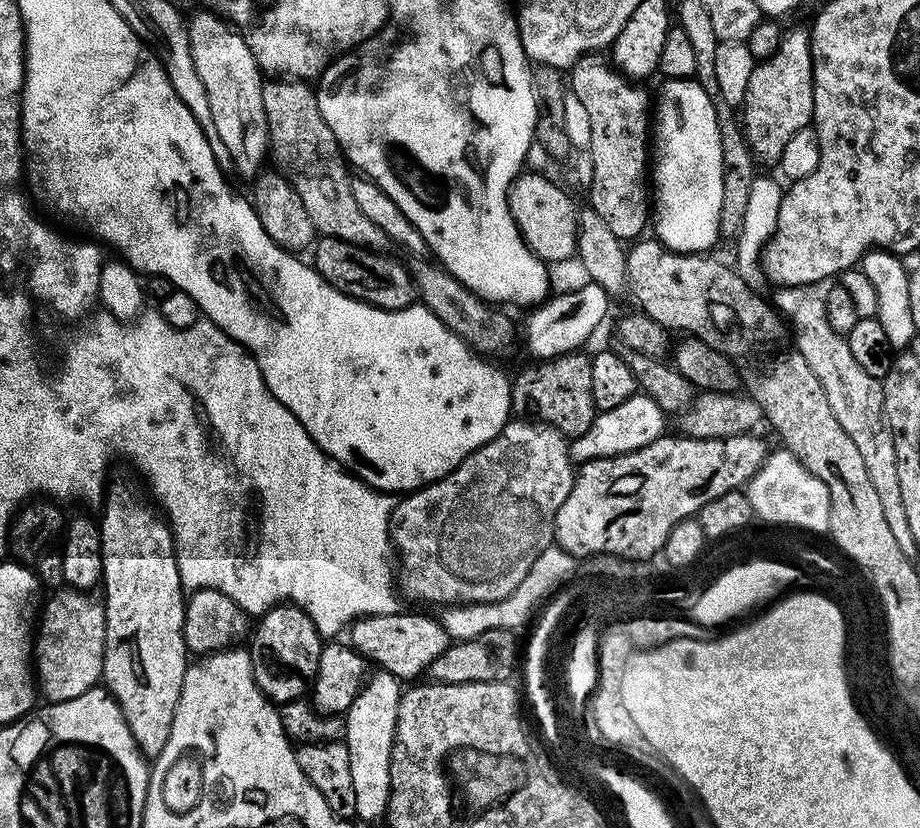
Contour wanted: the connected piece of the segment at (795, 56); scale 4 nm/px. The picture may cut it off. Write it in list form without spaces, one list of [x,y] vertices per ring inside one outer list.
[[[807,27],[788,28],[780,39],[777,52],[757,63],[746,85],[742,111],[744,137],[748,140],[753,157],[761,165],[779,165],[782,150],[786,150],[786,142],[790,142],[798,130],[809,127],[814,114],[812,37]]]

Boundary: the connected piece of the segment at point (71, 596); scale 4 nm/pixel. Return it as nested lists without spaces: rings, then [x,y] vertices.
[[[70,586],[53,591],[48,597],[43,601],[38,627],[34,632],[34,680],[38,685],[39,695],[42,694],[47,703],[61,703],[86,694],[101,683],[106,650],[106,614],[99,595],[91,596],[88,592],[79,592]]]

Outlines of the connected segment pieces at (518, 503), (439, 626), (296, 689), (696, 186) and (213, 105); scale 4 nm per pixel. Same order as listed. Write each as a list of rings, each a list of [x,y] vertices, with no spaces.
[[[512,418],[505,424],[504,429],[490,442],[486,442],[478,450],[474,450],[460,463],[450,475],[436,480],[433,484],[427,484],[425,488],[418,488],[415,492],[407,493],[404,500],[392,509],[392,523],[390,525],[390,540],[394,545],[394,552],[400,555],[398,560],[398,588],[412,600],[421,600],[424,604],[440,604],[439,606],[463,606],[466,604],[497,604],[499,600],[505,600],[530,574],[530,566],[538,562],[542,550],[553,547],[556,534],[556,519],[558,510],[562,510],[562,502],[566,502],[566,494],[576,481],[577,469],[568,453],[569,441],[557,430],[548,424],[533,422],[528,418]]]
[[[403,610],[361,616],[348,625],[346,640],[365,660],[377,669],[394,674],[401,682],[412,682],[423,677],[430,664],[450,645],[448,631],[437,617],[435,620],[434,617],[423,616],[420,612]]]
[[[276,604],[269,612],[255,621],[250,632],[250,641],[247,645],[248,653],[252,659],[252,677],[256,680],[256,685],[273,703],[284,705],[301,699],[309,691],[312,680],[318,670],[318,658],[322,647],[322,637],[319,630],[314,626],[314,622],[296,604]]]
[[[664,80],[660,101],[654,104],[654,147],[650,152],[650,184],[654,189],[655,239],[675,252],[707,253],[721,239],[722,138],[712,99],[702,86],[691,80]]]
[[[203,11],[186,24],[196,67],[195,79],[200,80],[204,96],[208,99],[208,112],[212,115],[211,131],[220,135],[233,166],[242,175],[252,178],[265,167],[264,159],[267,161],[270,156],[264,105],[266,80],[247,39],[217,13]]]

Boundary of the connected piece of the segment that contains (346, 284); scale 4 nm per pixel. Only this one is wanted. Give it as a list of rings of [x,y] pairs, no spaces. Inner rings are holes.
[[[320,236],[314,245],[316,253],[310,257],[320,277],[330,286],[334,286],[342,294],[373,308],[385,308],[388,312],[396,312],[399,308],[407,308],[417,299],[416,284],[412,281],[412,273],[384,252],[371,252],[369,248],[359,248],[345,240],[333,236]]]

